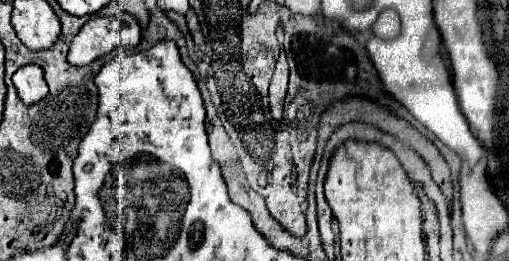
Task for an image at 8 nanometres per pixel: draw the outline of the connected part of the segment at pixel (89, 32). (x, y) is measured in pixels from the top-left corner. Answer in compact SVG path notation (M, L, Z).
M108 16L90 18L82 26L80 34L72 40L68 50L68 62L72 66L86 66L96 58L112 52L120 44L120 32L110 26L114 20L116 18Z

